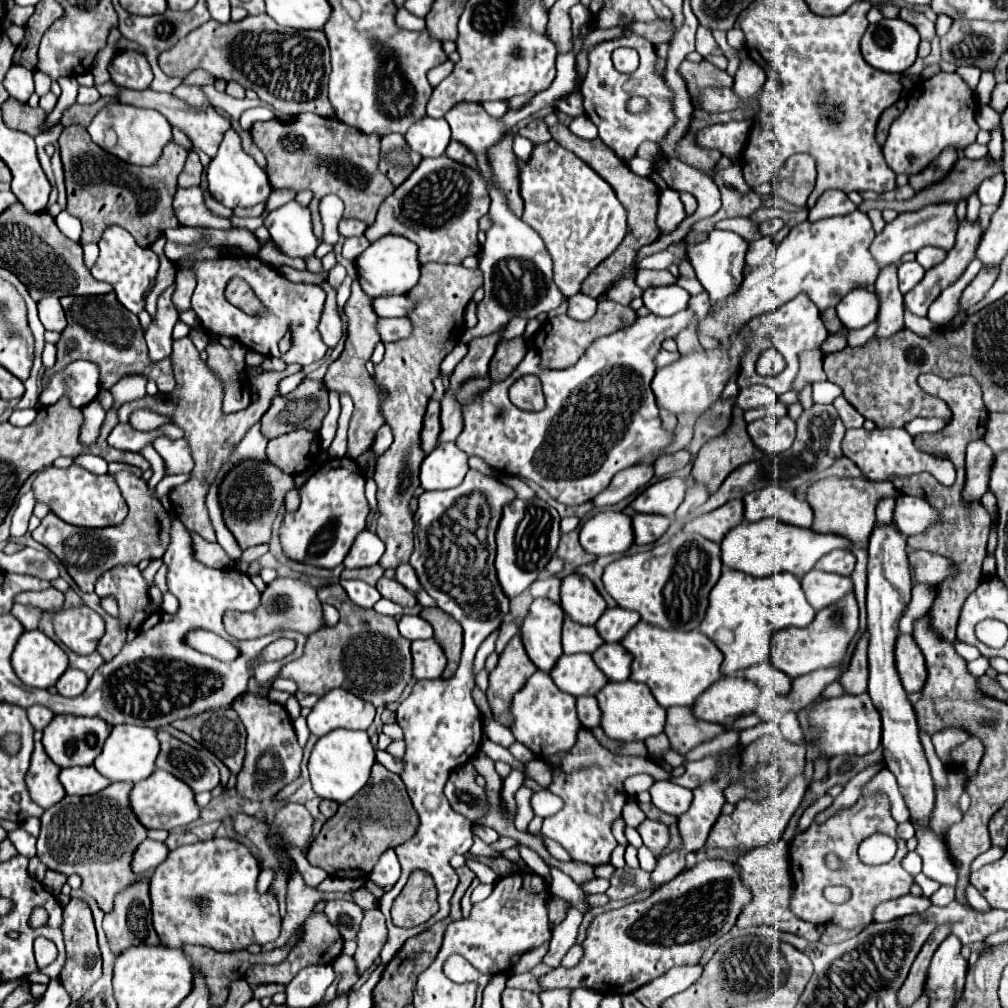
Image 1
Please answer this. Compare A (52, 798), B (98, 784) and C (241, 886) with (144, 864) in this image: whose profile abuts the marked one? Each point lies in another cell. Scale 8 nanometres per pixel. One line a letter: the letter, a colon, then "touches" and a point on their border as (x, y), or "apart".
A: apart
B: apart
C: touches (161, 863)

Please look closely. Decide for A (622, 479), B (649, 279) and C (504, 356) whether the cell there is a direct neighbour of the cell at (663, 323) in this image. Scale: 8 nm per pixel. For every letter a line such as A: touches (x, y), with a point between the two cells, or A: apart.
A: touches (617, 473)
B: apart
C: touches (513, 369)

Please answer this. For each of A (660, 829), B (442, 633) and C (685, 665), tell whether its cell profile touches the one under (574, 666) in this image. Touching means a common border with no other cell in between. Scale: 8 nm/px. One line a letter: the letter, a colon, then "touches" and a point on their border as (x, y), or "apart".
A: apart
B: apart
C: apart

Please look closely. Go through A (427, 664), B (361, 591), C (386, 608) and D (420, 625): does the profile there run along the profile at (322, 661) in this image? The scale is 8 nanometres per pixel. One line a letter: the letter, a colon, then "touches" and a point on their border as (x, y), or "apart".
A: touches (412, 659)
B: touches (350, 598)
C: touches (382, 614)
D: touches (401, 633)

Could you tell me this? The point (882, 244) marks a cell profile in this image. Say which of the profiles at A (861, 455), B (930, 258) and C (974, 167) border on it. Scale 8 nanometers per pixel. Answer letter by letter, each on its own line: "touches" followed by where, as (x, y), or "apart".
A: apart
B: touches (933, 246)
C: touches (927, 206)

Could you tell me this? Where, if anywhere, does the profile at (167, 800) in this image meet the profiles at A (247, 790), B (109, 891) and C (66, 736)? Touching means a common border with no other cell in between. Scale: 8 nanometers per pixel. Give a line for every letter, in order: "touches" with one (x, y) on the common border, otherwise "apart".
A: apart
B: touches (135, 811)
C: apart

